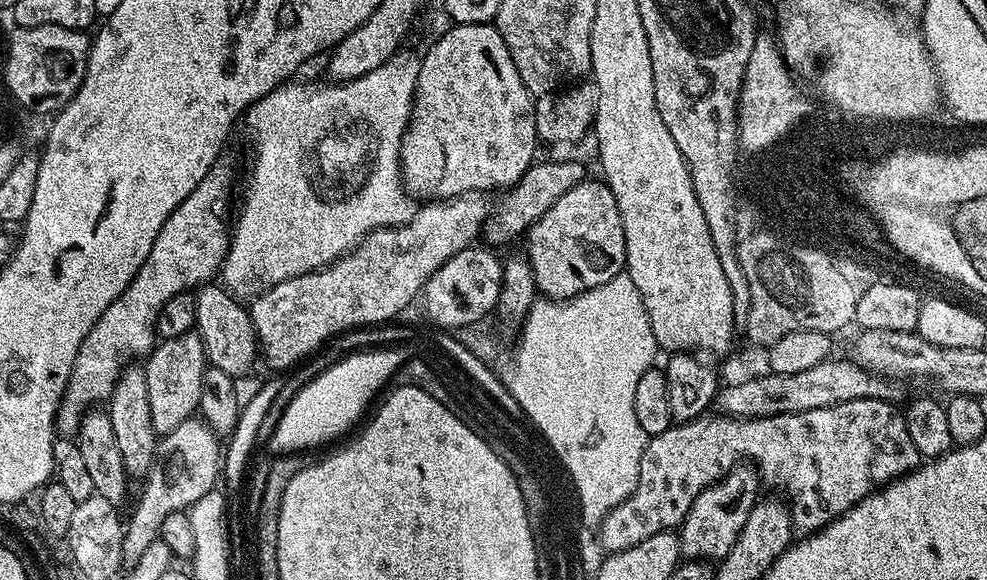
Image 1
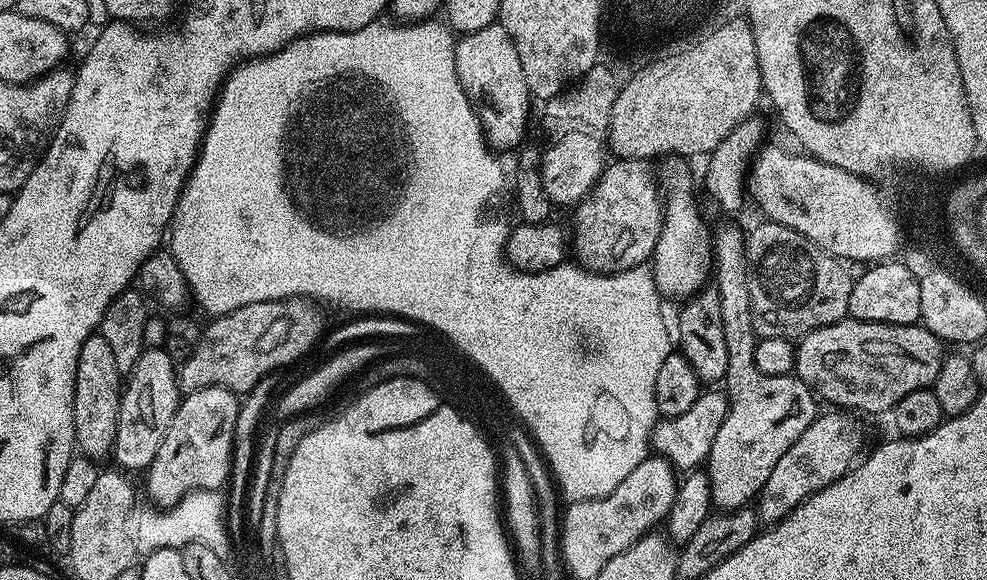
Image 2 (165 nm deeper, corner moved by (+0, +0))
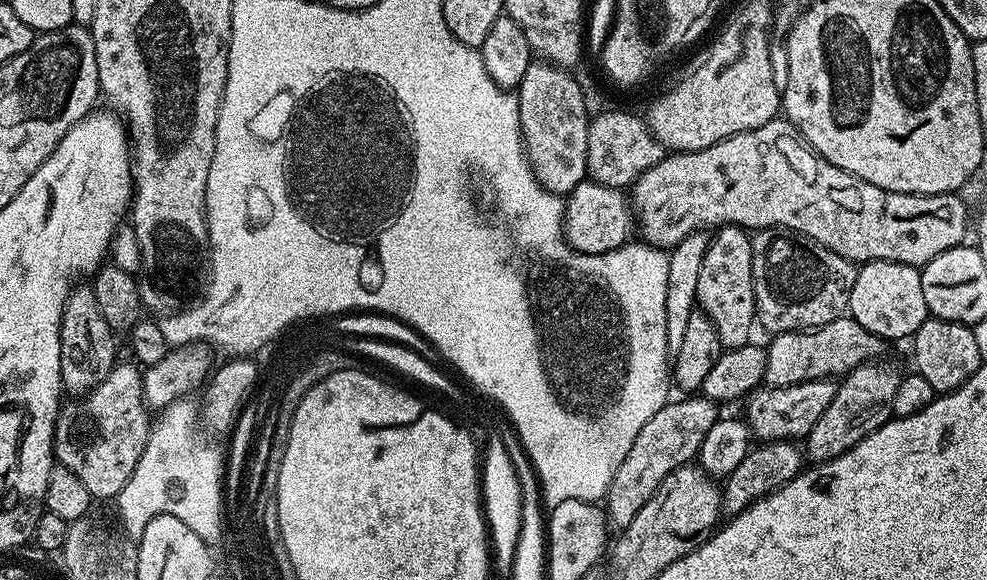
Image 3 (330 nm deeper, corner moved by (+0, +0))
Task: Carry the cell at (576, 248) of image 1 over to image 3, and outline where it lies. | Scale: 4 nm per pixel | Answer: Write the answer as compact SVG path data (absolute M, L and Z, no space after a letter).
M777 118L770 122L766 122L766 126L758 126L749 132L734 134L730 138L726 138L722 142L710 146L706 150L698 150L697 152L678 152L665 155L664 159L657 162L654 166L650 166L650 170L643 172L643 174L637 178L636 183L631 185L630 207L634 213L634 220L638 225L639 231L640 228L644 231L643 243L654 248L671 250L676 247L678 242L682 242L687 236L691 236L693 232L712 230L717 226L735 226L745 230L791 228L793 232L803 232L805 236L814 238L822 246L834 250L834 254L838 254L842 258L846 258L853 262L889 260L890 262L902 262L903 264L923 266L930 263L934 258L938 258L938 254L942 254L951 248L959 248L965 243L964 235L968 232L968 208L958 197L959 195L956 194L915 196L909 192L882 190L878 186L874 186L862 178L850 175L846 170L842 170L838 166L834 166L830 162L820 159L820 157L816 155L816 152L804 143L803 136L801 136L799 130L795 128L795 126L788 123L787 119Z

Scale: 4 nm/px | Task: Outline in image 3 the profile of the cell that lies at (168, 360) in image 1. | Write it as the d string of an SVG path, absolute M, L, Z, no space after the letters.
M117 363L97 388L86 396L69 399L56 416L55 463L77 476L97 501L119 497L122 486L134 474L134 466L138 466L138 458L142 458L142 450L146 450L150 412L142 394L143 381L135 363Z

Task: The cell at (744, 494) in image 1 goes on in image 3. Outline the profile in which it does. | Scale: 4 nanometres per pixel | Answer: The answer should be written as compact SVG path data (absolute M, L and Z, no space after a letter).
M831 379L794 384L791 385L790 390L761 386L747 397L748 416L746 415L746 423L757 441L799 441L801 438L807 437L814 422L818 422L818 418L822 418L822 410L826 410L826 406L830 406L830 402L834 402L835 393L836 384Z

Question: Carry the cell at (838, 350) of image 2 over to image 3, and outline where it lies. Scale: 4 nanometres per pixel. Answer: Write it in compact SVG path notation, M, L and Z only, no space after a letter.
M851 315L839 316L821 328L803 332L778 332L767 341L764 384L769 388L788 388L811 380L843 378L859 364L875 361L882 347L879 336L870 334Z

